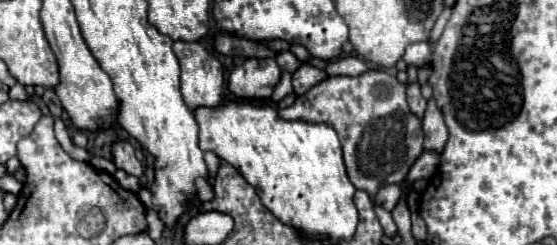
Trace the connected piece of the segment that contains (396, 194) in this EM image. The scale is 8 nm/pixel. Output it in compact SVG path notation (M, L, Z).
M388 184L388 186L382 186L374 198L374 202L378 206L382 206L384 210L392 210L400 200L400 186L398 184Z

